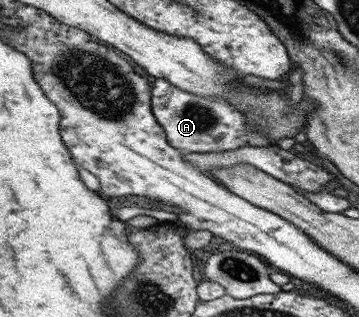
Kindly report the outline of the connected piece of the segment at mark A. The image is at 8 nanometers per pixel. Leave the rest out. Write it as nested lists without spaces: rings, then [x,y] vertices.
[[[155,78],[152,83],[150,105],[152,115],[164,130],[168,144],[184,154],[223,152],[244,146],[258,147],[272,144],[268,143],[266,135],[252,129],[246,123],[246,117],[226,101],[186,93],[164,79]]]

